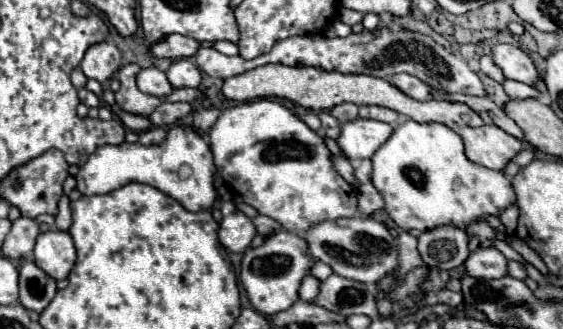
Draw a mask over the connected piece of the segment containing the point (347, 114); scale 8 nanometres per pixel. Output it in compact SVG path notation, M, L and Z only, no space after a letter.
M341 103L341 105L333 107L329 113L331 113L339 123L347 123L347 121L357 119L357 105L353 105L353 103Z

